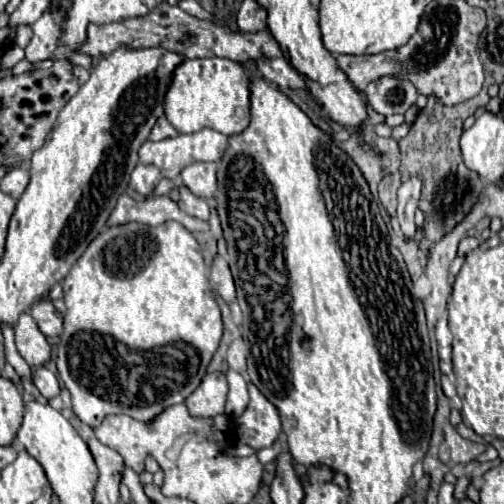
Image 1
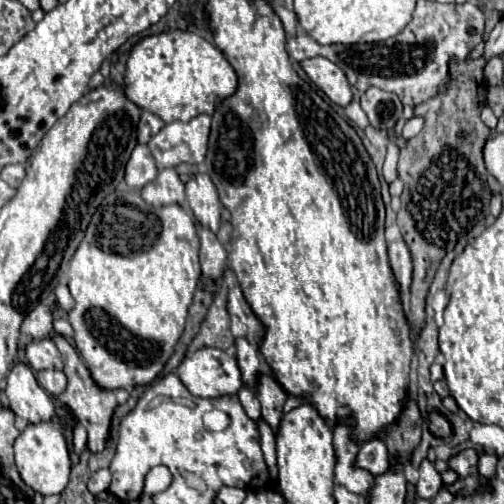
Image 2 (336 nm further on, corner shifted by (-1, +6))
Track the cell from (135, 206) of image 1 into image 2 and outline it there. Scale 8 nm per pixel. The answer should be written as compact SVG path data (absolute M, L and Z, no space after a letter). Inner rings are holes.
M166 168L158 172L156 180L150 182L140 190L142 198L152 206L166 206L166 204L182 204L186 200L184 184L180 182L174 168Z

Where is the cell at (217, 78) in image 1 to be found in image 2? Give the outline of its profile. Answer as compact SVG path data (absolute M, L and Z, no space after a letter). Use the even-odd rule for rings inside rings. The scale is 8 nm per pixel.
M172 30L172 32L144 36L132 46L128 60L126 60L126 74L124 74L126 98L132 100L138 108L160 116L166 124L174 120L188 122L190 118L198 114L212 114L216 104L232 96L236 88L238 88L238 76L234 68L230 66L230 62L224 58L224 54L212 42L188 30Z

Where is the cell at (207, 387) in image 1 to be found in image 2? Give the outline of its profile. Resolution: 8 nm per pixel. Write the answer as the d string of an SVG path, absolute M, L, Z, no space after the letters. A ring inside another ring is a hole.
M210 346L198 348L194 354L186 356L176 368L176 374L184 386L200 398L236 394L244 386L236 358Z

